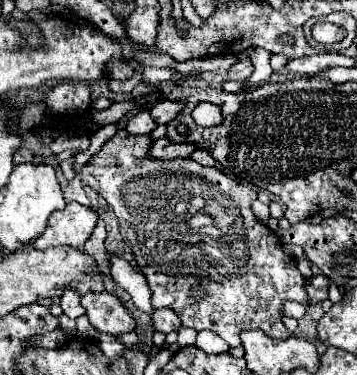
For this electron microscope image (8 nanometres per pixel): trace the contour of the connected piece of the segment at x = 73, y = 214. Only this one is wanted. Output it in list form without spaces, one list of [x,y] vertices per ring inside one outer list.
[[[69,202],[63,210],[51,214],[45,232],[35,238],[33,246],[47,250],[51,246],[75,246],[83,248],[83,242],[91,236],[99,214],[79,202]]]

